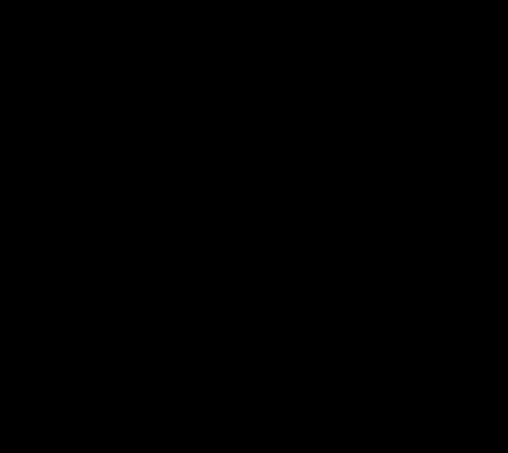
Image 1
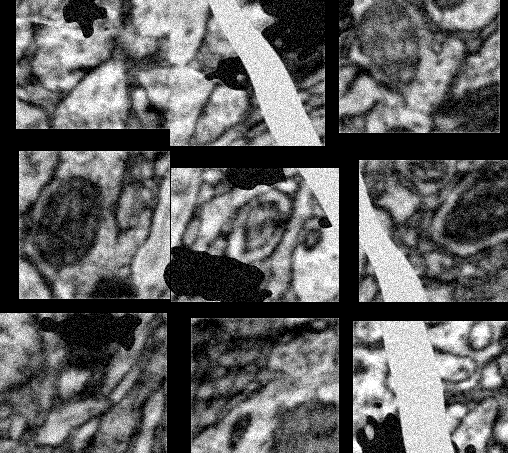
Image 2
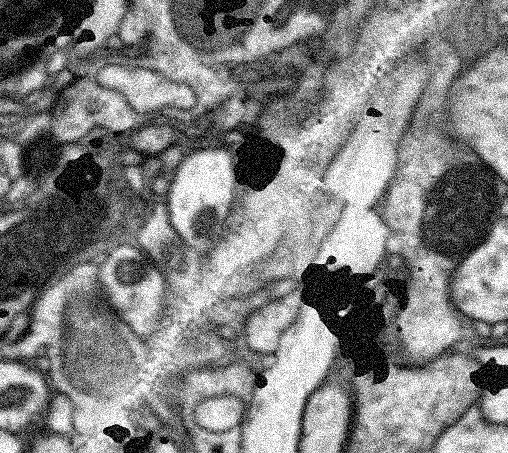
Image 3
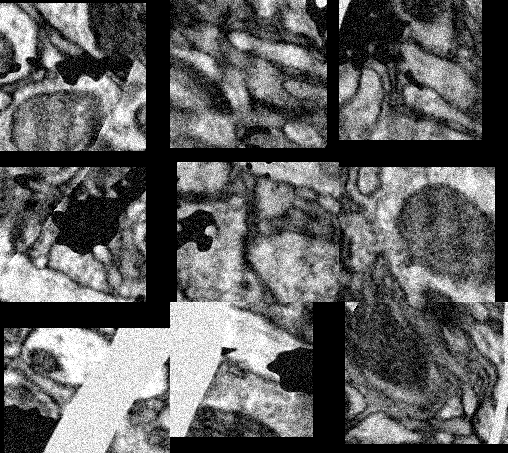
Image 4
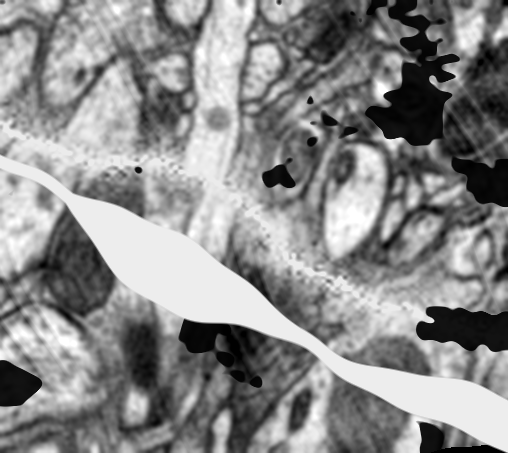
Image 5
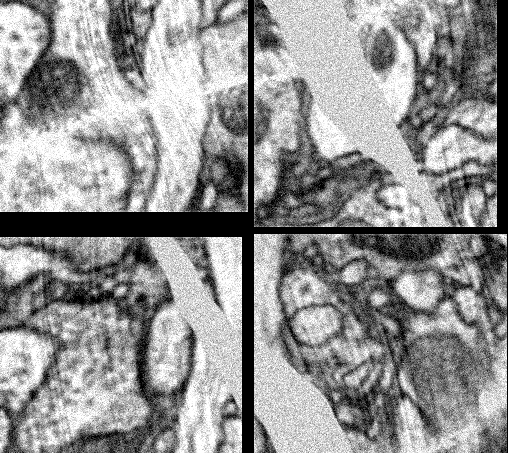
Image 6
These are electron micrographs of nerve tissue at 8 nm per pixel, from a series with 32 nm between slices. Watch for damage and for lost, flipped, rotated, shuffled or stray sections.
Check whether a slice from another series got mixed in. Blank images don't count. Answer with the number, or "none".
none

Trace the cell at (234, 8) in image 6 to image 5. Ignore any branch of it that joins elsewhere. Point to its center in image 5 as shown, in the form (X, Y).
(256, 108)

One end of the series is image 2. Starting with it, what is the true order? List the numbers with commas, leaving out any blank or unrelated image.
2, 5, 4, 3, 6

